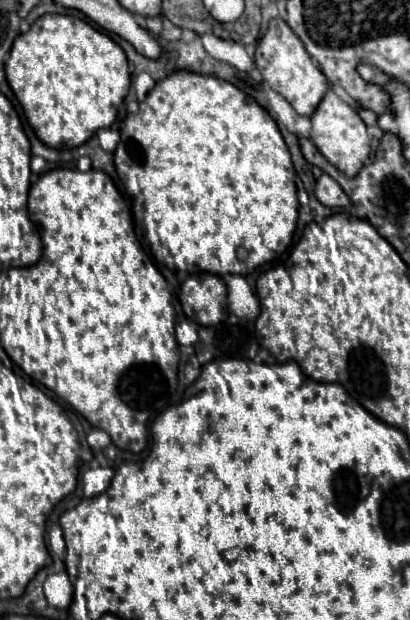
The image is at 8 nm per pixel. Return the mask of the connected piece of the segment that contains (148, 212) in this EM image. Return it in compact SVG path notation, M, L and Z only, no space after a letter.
M187 70L159 80L139 110L125 118L115 166L133 199L135 233L142 229L156 262L171 270L247 276L257 266L277 260L293 240L299 200L287 144L269 112L227 80Z

